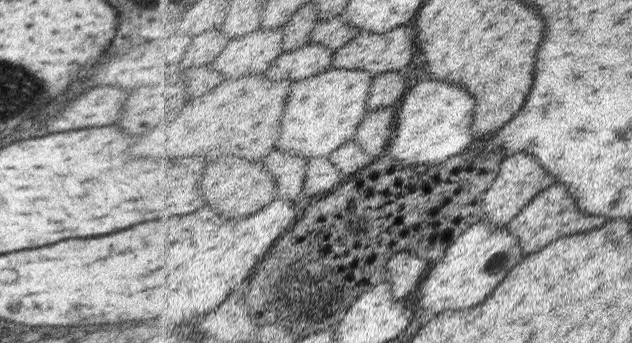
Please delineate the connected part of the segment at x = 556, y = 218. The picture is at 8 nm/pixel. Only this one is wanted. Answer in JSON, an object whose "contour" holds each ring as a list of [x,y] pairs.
{"contour":[[[558,181],[535,198],[519,217],[510,222],[509,229],[522,242],[525,257],[541,252],[560,238],[587,233],[589,230],[601,228],[607,222],[607,218],[603,216],[593,216],[583,212],[583,209],[579,207],[579,201],[573,198],[571,192],[567,192],[565,184],[559,184]]]}

